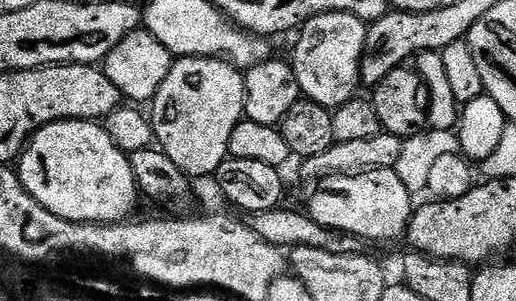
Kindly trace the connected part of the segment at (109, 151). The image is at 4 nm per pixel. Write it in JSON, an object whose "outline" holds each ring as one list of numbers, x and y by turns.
{"outline":[[51,122,37,130,20,151,20,183,42,208,71,222,123,222,136,206,138,187,132,159,118,149,100,122]]}

